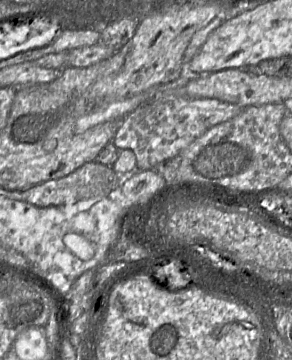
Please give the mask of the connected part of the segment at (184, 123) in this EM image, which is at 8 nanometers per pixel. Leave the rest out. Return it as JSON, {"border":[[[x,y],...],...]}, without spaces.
{"border":[[[181,81],[168,82],[154,89],[154,97],[141,104],[133,112],[120,120],[112,143],[119,149],[130,149],[136,156],[136,167],[139,170],[153,169],[160,162],[178,155],[183,149],[188,147],[195,139],[203,135],[211,127],[228,121],[237,116],[243,108],[238,105],[224,102],[215,98],[189,98],[175,95],[175,87],[181,85]]]}

